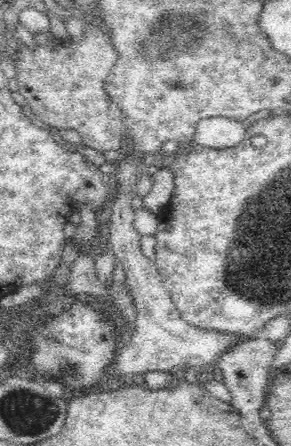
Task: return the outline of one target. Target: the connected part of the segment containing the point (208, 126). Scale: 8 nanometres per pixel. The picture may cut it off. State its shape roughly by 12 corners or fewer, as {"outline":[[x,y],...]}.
{"outline":[[216,116],[199,123],[194,144],[206,149],[236,146],[247,130]]}

